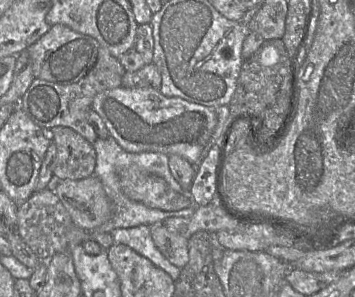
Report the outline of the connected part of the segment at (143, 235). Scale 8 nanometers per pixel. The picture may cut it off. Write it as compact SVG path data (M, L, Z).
M139 225L130 228L119 228L111 232L115 244L127 245L138 254L149 259L154 265L164 270L174 281L179 278L181 268L171 264L155 246L151 227Z

